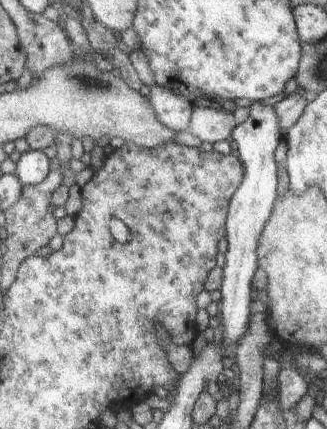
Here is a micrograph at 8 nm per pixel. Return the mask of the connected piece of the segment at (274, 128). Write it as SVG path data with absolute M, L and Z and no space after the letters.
M253 102L251 116L233 131L232 139L236 142L239 158L246 169L245 178L238 188L229 207L227 222L227 240L229 250L226 253L226 265L223 269L223 283L220 289L222 298L219 301L221 315L217 321L218 335L216 341L239 344L240 338L248 331L250 321L250 305L256 290L252 281L258 271L259 261L257 249L260 236L267 226L278 197L278 165L276 149L284 140L281 123L275 106Z

